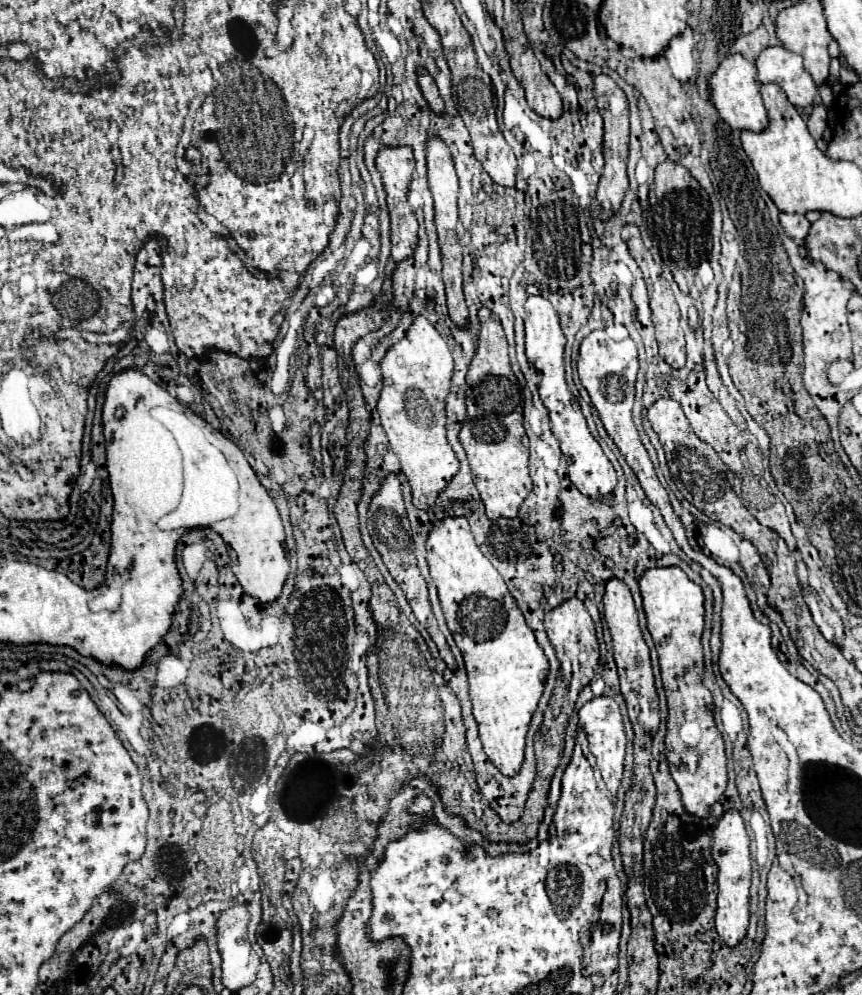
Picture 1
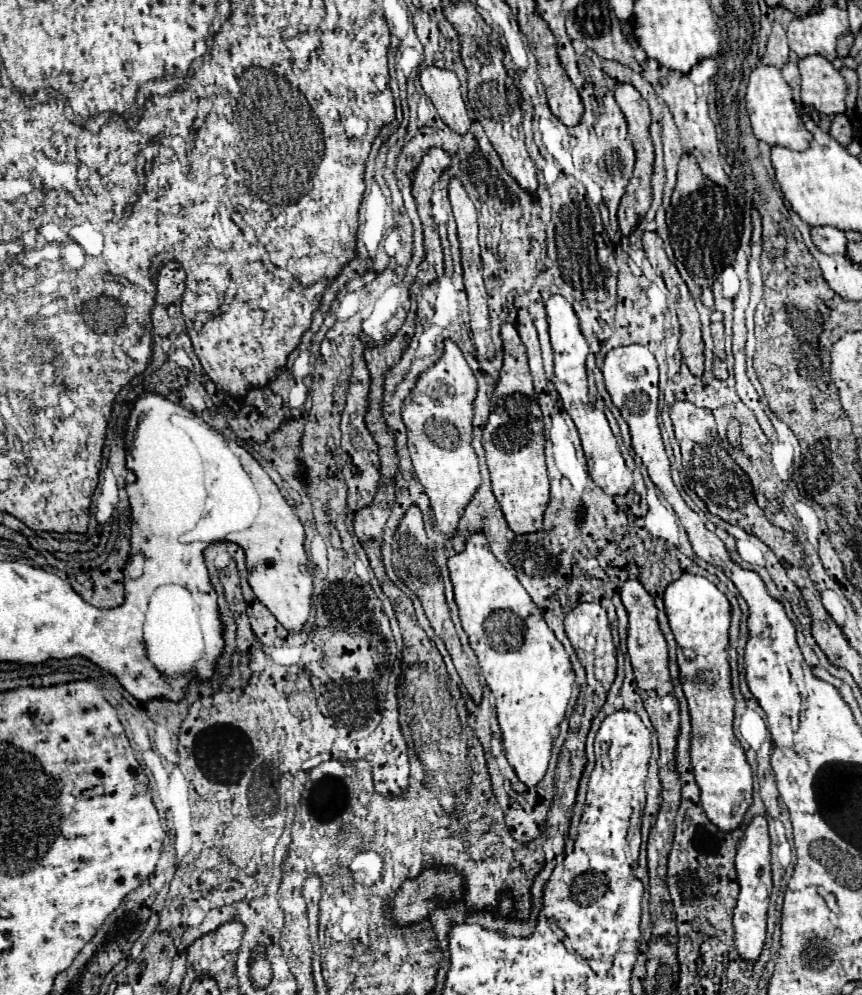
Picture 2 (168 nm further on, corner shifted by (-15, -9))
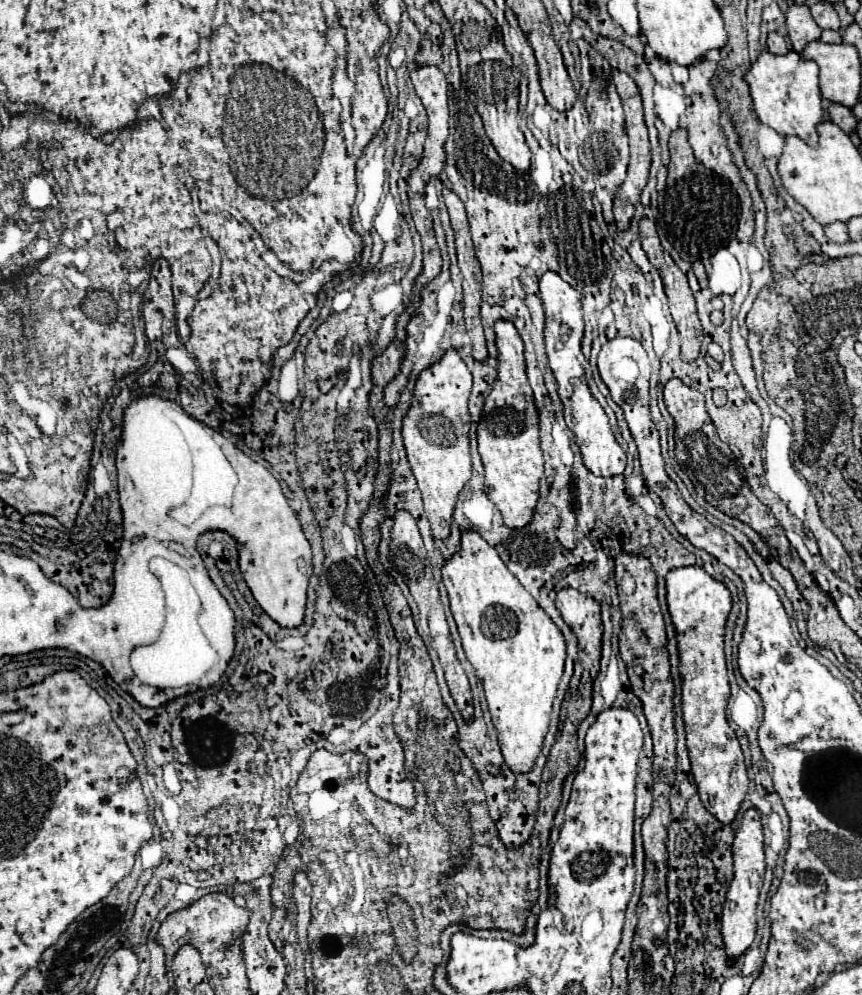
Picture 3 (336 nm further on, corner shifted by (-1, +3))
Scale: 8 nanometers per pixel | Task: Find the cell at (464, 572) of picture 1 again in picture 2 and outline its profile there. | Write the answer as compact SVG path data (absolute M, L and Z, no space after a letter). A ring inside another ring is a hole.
M482 532L472 534L466 548L448 558L448 570L462 628L496 698L506 760L526 786L536 786L548 768L552 730L562 722L570 700L574 684L570 658L518 578L494 558Z

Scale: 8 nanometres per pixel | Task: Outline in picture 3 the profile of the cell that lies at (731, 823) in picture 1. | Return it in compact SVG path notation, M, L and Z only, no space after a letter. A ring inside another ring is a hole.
M750 808L742 816L742 824L736 832L732 852L734 852L734 880L728 888L726 904L722 908L722 938L724 938L726 954L730 958L738 958L754 942L756 904L758 904L758 892L760 892L760 886L764 880L764 842L762 842L760 812L756 808Z

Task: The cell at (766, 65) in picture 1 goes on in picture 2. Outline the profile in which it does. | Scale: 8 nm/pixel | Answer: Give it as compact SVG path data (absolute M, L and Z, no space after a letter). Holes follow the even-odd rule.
M806 56L798 60L802 76L802 102L818 114L840 114L846 110L846 82L840 72L822 56Z

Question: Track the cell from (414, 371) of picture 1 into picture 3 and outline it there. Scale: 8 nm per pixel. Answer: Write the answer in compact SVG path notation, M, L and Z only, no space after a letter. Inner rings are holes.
M448 350L442 360L426 368L414 392L414 404L404 418L402 436L412 472L424 498L424 508L432 526L434 538L446 540L450 536L452 512L458 494L472 476L472 460L468 446L470 412L468 396L472 390L472 374L456 350Z

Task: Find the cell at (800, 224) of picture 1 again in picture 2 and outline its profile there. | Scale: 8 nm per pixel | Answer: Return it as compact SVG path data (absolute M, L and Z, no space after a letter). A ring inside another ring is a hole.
M814 226L812 228L812 242L824 254L844 254L846 252L846 238L844 232L832 226Z

